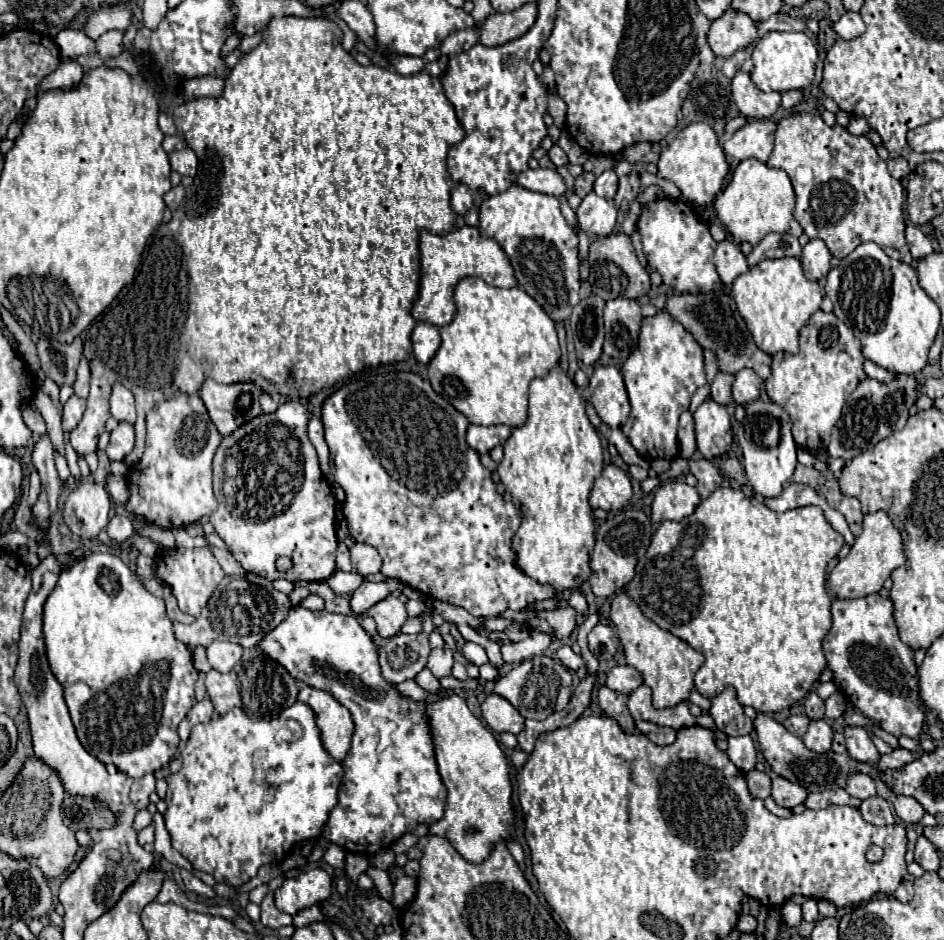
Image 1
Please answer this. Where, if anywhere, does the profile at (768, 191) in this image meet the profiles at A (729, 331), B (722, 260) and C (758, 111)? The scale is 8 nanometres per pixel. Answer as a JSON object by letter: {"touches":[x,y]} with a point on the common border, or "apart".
{"A":"apart","B":{"touches":[732,241]},"C":"apart"}

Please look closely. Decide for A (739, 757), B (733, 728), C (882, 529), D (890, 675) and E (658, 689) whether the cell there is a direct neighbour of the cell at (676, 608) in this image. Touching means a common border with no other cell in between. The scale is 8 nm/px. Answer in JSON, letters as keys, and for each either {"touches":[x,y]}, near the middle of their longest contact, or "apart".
{"A":"apart","B":{"touches":[735,691]},"C":{"touches":[828,588]},"D":{"touches":[827,633]},"E":{"touches":[670,632]}}

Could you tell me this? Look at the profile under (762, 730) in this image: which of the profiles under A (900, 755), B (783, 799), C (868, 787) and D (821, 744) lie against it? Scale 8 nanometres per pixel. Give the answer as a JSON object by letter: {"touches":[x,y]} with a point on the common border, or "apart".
{"A":{"touches":[887,768]},"B":{"touches":[793,782]},"C":{"touches":[856,773]},"D":{"touches":[812,749]}}

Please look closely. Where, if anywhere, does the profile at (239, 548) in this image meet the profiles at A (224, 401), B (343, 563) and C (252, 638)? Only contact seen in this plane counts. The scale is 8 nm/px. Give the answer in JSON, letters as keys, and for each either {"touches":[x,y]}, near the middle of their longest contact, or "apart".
{"A":{"touches":[243,424]},"B":{"touches":[335,556]},"C":{"touches":[258,575]}}

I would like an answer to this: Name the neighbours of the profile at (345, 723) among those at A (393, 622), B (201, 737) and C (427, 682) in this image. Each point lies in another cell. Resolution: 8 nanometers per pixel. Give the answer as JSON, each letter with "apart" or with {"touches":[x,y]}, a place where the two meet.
{"A":"apart","B":{"touches":[319,731]},"C":"apart"}

